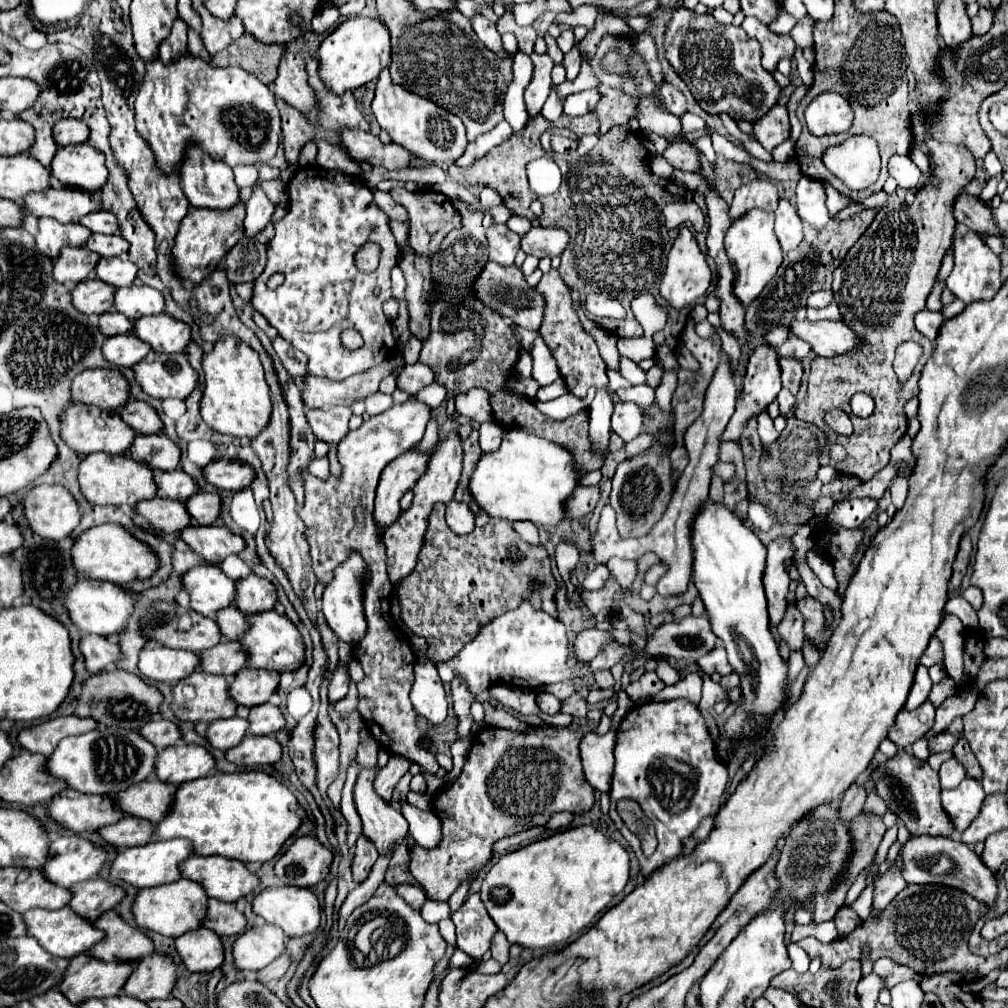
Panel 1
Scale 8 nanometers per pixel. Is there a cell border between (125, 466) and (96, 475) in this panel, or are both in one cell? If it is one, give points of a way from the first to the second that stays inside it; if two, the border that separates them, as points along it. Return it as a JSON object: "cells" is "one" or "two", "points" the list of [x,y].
{"cells":"one","points":[[112,476]]}

